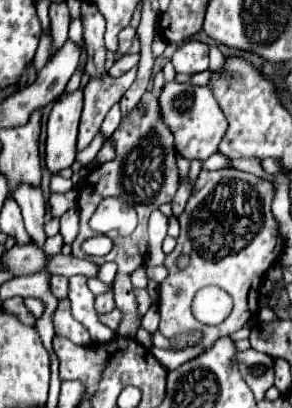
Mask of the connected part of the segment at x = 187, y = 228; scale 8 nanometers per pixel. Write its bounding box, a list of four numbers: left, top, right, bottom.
[157,168,273,370]

